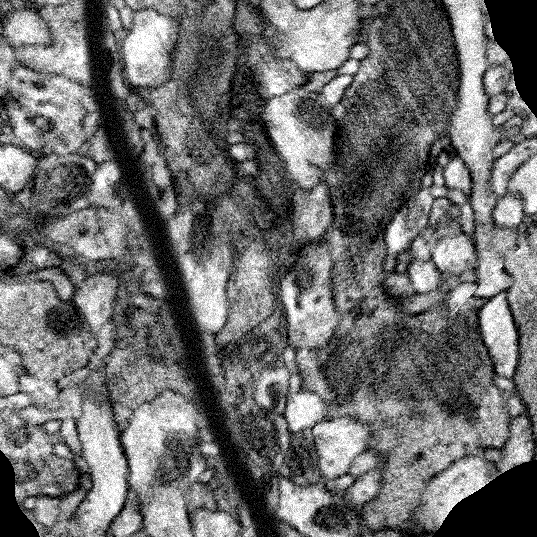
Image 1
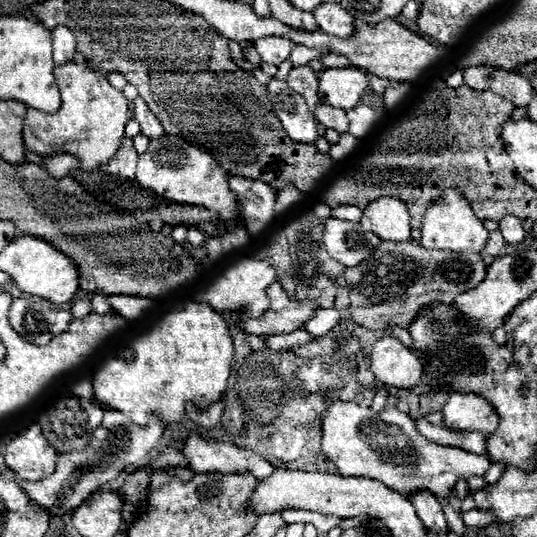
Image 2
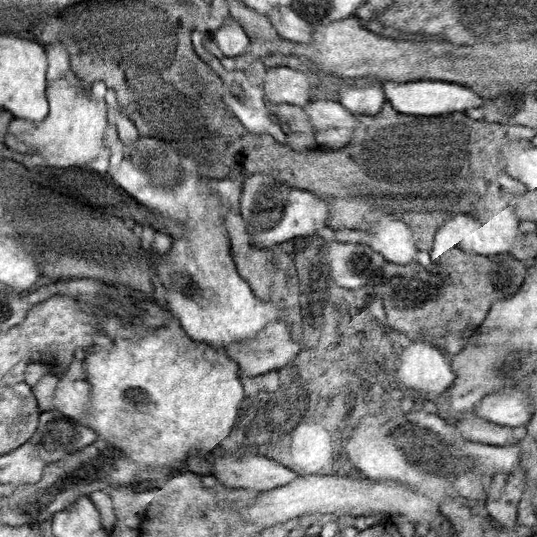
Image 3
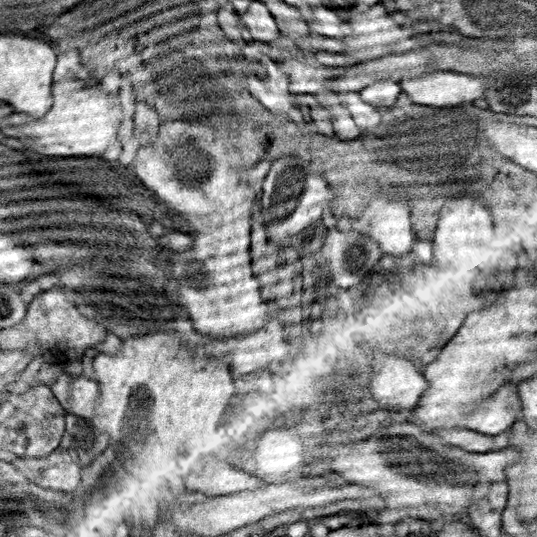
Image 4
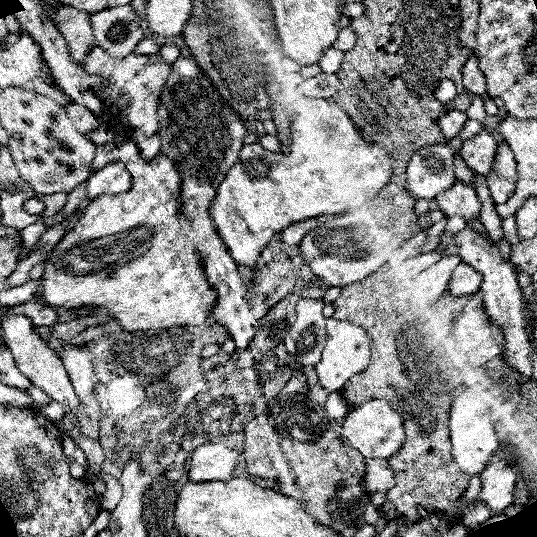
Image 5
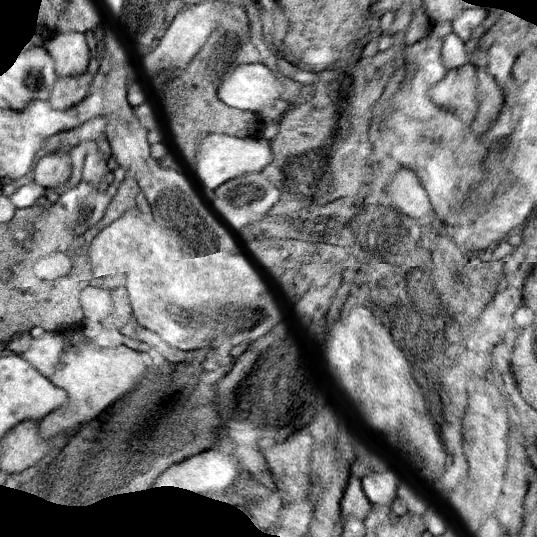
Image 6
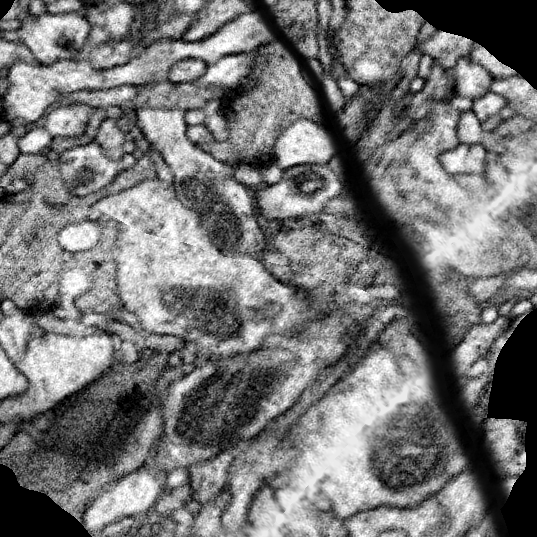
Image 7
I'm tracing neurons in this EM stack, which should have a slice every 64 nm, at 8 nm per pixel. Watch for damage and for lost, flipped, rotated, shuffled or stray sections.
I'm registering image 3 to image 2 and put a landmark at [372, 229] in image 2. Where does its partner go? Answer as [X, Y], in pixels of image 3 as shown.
[382, 252]

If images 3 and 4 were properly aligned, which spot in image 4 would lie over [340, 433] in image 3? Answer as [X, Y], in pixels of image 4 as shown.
[314, 439]

